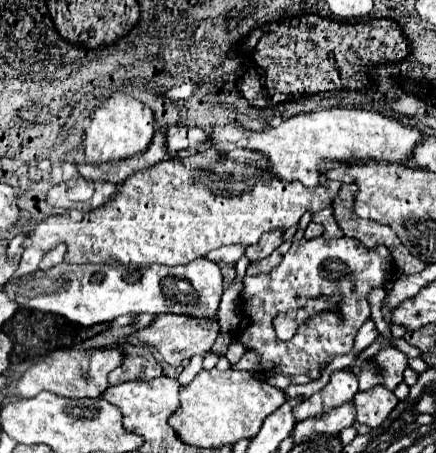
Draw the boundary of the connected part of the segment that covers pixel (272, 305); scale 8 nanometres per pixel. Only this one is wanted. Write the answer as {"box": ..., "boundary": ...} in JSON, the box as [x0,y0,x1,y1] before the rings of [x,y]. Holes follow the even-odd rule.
{"box":[236,237,394,381],"boundary":[[[318,237],[318,239],[310,239],[310,241],[302,239],[300,243],[292,243],[288,253],[282,257],[280,265],[276,265],[270,273],[244,277],[244,289],[242,289],[242,295],[240,295],[242,323],[238,327],[236,337],[248,349],[252,349],[260,355],[262,371],[266,375],[308,375],[312,381],[316,381],[322,375],[320,367],[328,359],[332,359],[336,355],[346,355],[346,353],[352,351],[354,337],[356,337],[358,329],[370,317],[368,295],[376,285],[384,287],[388,283],[390,271],[394,271],[394,257],[390,255],[390,249],[386,245],[378,245],[374,249],[364,249],[362,243],[358,243],[358,239],[350,239],[350,237],[340,237],[340,239]],[[322,295],[342,295],[342,301],[336,305],[336,309],[322,311],[322,313],[310,317],[306,323],[302,323],[302,327],[298,327],[298,331],[294,333],[294,337],[290,341],[282,343],[274,335],[272,321],[276,319],[276,315],[280,311],[302,309],[308,299],[316,299],[316,297],[322,297]]]}

